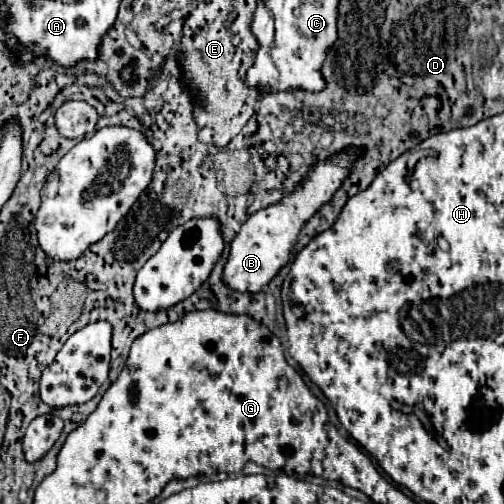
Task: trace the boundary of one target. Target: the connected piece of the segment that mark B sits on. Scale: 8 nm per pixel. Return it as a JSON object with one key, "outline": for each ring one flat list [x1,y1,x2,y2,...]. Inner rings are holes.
{"outline":[[350,149,330,157,328,161,314,165,308,179,300,183,294,193,284,197,278,205,272,205,268,209,250,215,230,245,230,255,224,265,222,281,238,293,264,291,268,283,276,277,276,273,290,261,290,251,304,223,320,209,320,205,324,205,334,195,342,179,348,175,348,165,352,163,352,159,356,159,356,155,358,149]]}

